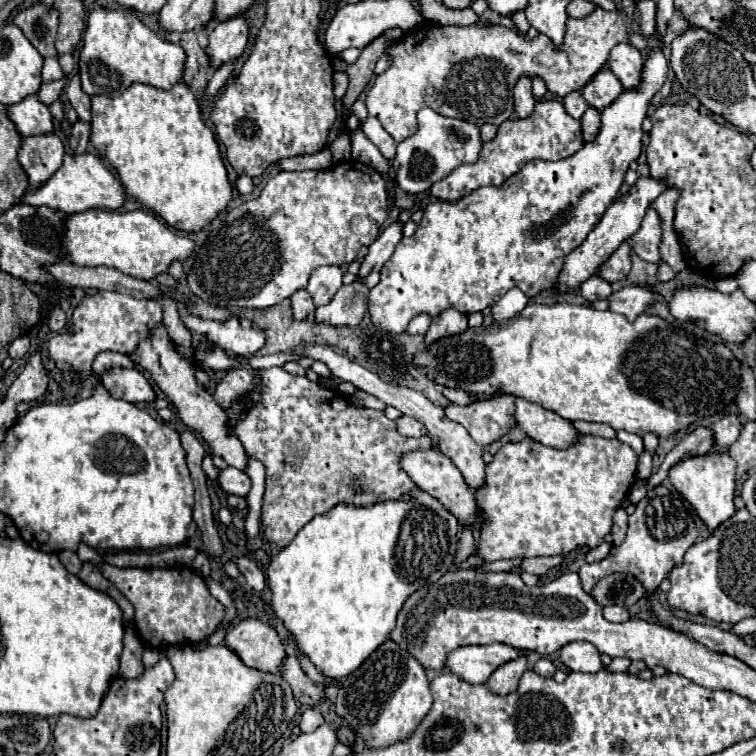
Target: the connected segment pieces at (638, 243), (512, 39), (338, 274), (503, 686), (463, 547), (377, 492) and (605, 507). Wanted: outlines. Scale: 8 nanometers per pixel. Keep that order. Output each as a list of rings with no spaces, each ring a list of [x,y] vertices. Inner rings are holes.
[[[648,208],[642,226],[630,240],[630,246],[642,260],[662,262],[660,242],[662,242],[662,220],[658,218],[658,212],[654,208]]]
[[[602,8],[580,20],[570,18],[564,42],[558,48],[544,34],[528,40],[506,26],[420,26],[388,48],[392,66],[376,76],[364,102],[368,114],[378,118],[396,142],[416,132],[416,112],[420,108],[432,108],[442,116],[468,120],[476,126],[500,126],[514,112],[513,88],[520,76],[542,78],[548,92],[562,100],[566,94],[582,90],[600,68],[606,68],[610,50],[622,42],[630,44],[630,34],[632,24],[624,10],[606,12]],[[444,80],[450,80],[446,96],[442,94]]]
[[[320,266],[312,272],[306,290],[314,298],[316,306],[328,304],[334,298],[334,294],[342,286],[342,276],[344,274],[342,274],[340,266]]]
[[[518,656],[516,660],[510,660],[506,664],[502,664],[500,668],[496,668],[486,686],[494,692],[494,694],[510,694],[518,688],[518,680],[522,676],[522,672],[526,670],[526,656]]]
[[[464,528],[460,536],[462,536],[462,542],[460,542],[460,550],[458,550],[458,554],[456,554],[456,562],[464,560],[466,556],[470,556],[470,554],[474,552],[474,538],[472,538],[472,532],[470,532],[468,528]]]
[[[236,368],[226,372],[214,390],[214,400],[220,408],[228,410],[234,402],[246,404],[242,420],[236,422],[236,436],[244,444],[248,456],[260,460],[266,468],[266,494],[262,506],[262,530],[264,536],[278,544],[288,546],[296,532],[312,520],[312,516],[330,512],[336,504],[376,504],[384,500],[408,500],[412,488],[418,488],[414,480],[400,468],[400,456],[414,450],[438,450],[436,440],[430,436],[408,438],[400,436],[396,422],[388,420],[378,410],[358,408],[348,396],[332,392],[318,382],[310,382],[306,376],[294,376],[284,368],[252,370]],[[252,394],[260,394],[260,402],[252,402]]]
[[[580,434],[578,442],[568,450],[556,450],[534,440],[506,444],[494,456],[494,462],[486,466],[486,486],[476,492],[480,508],[488,514],[488,522],[480,530],[478,556],[486,562],[502,558],[558,556],[568,554],[578,546],[594,548],[602,544],[612,528],[616,508],[628,496],[628,488],[636,478],[636,462],[638,454],[618,438]]]

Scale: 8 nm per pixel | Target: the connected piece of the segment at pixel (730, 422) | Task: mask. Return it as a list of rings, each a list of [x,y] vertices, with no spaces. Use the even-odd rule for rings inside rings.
[[[726,414],[722,420],[714,422],[712,426],[714,432],[714,440],[718,446],[730,446],[736,442],[740,428],[742,428],[742,418],[740,414]]]

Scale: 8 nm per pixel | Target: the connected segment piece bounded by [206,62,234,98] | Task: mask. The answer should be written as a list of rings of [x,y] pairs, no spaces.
[[[224,62],[216,72],[214,72],[214,76],[210,78],[210,82],[208,82],[208,88],[206,88],[206,94],[208,94],[208,98],[212,98],[224,84],[226,84],[226,80],[228,80],[228,76],[232,74],[232,70],[234,70],[234,62]]]

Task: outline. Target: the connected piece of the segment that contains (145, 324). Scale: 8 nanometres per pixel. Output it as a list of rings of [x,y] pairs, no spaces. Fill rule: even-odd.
[[[96,292],[94,296],[86,296],[84,302],[72,314],[72,332],[56,334],[48,346],[50,356],[56,366],[66,374],[66,380],[74,378],[74,370],[80,378],[86,378],[92,370],[90,364],[98,352],[122,352],[132,354],[136,344],[148,334],[148,328],[162,322],[162,308],[154,300],[138,300],[134,296],[124,296],[120,292]]]

